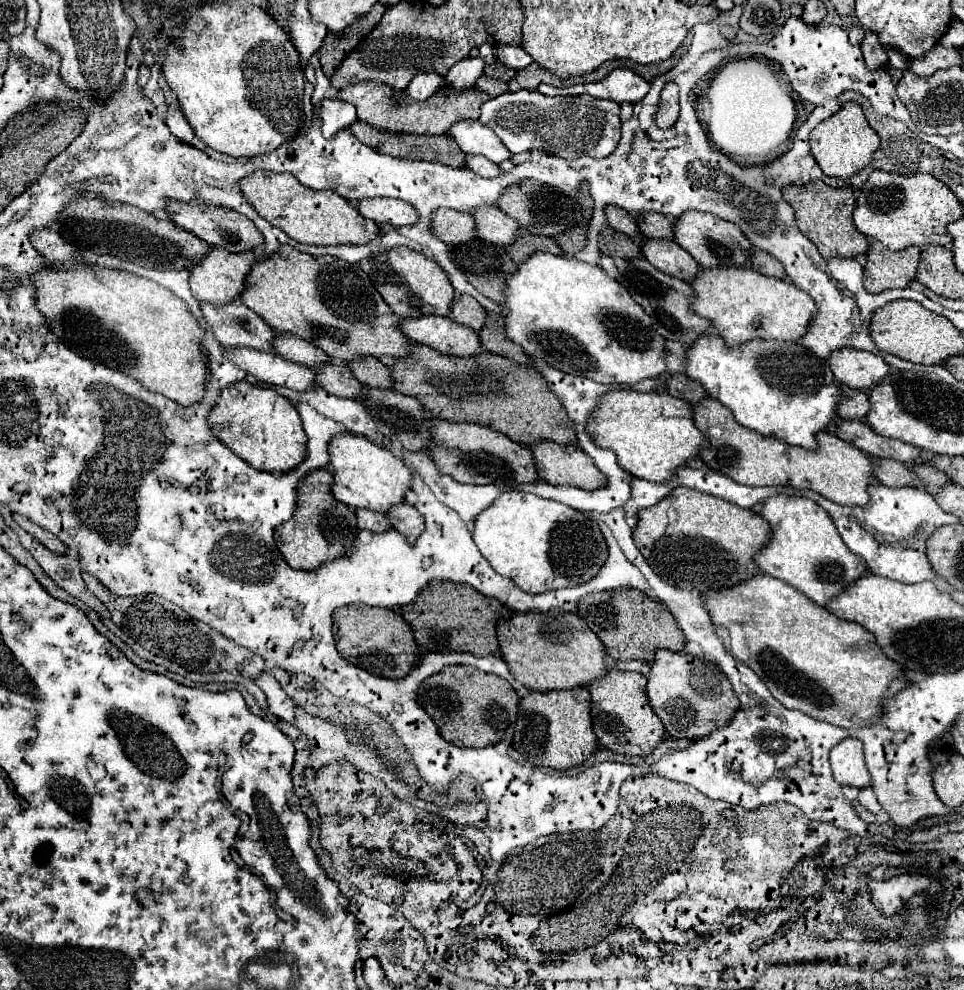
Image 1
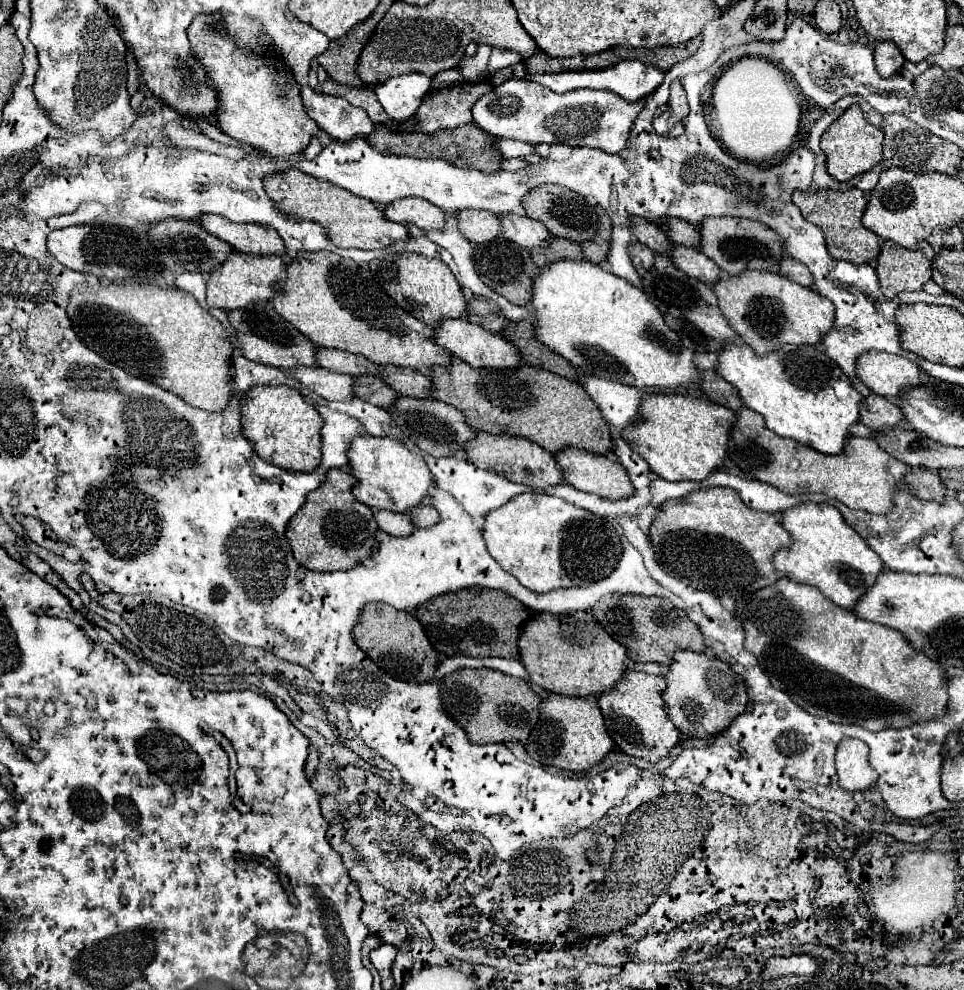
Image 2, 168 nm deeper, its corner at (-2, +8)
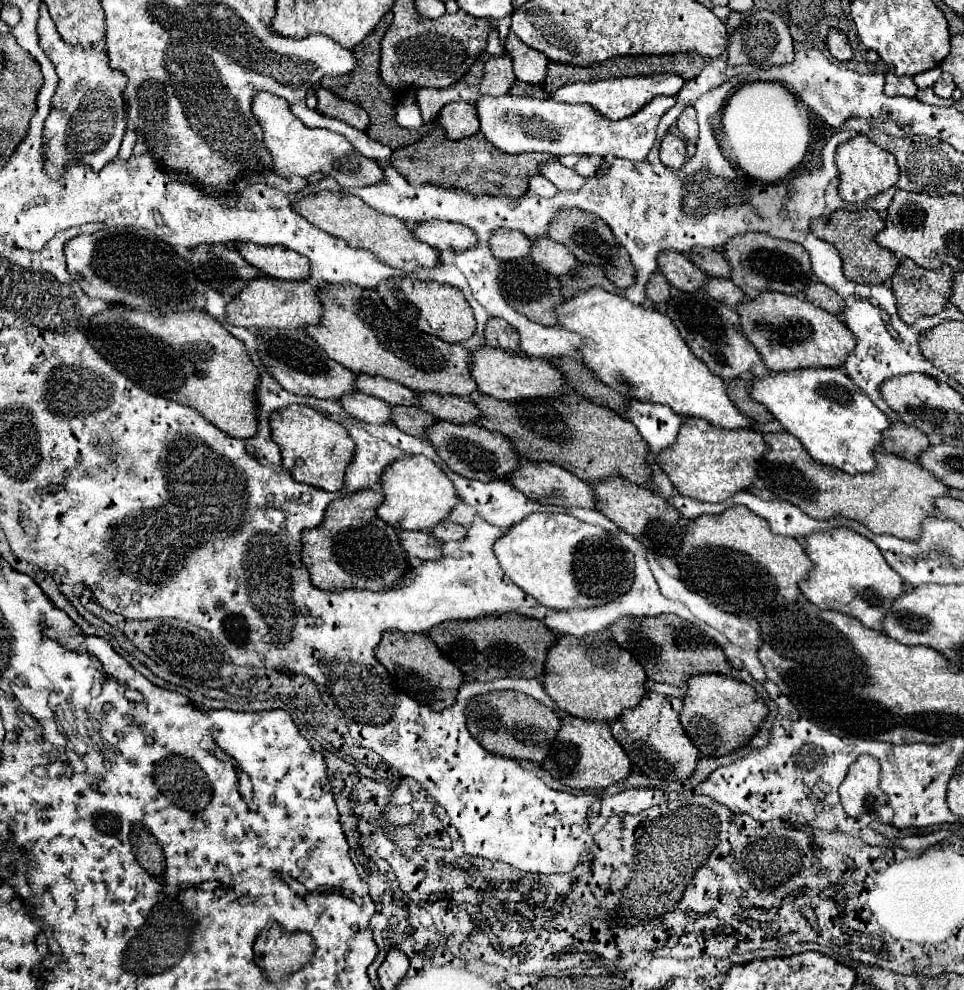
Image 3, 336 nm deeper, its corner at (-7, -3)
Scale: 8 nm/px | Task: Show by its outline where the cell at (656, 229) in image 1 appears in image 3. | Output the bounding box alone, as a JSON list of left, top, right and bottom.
[690,249,732,279]

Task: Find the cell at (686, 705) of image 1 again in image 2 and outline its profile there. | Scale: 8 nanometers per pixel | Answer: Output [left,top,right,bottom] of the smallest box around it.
[661,650,747,738]

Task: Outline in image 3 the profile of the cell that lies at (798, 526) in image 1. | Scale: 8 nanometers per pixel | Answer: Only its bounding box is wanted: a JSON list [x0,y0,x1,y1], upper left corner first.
[800,527,904,629]

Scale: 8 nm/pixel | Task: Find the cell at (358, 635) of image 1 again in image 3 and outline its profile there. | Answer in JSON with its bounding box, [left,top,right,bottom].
[376,631,464,711]

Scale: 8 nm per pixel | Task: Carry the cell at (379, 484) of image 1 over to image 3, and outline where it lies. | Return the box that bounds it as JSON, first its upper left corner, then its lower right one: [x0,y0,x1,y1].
[378,455,460,531]

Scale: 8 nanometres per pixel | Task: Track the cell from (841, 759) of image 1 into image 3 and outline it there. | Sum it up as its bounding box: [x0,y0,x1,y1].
[840,755,888,817]

